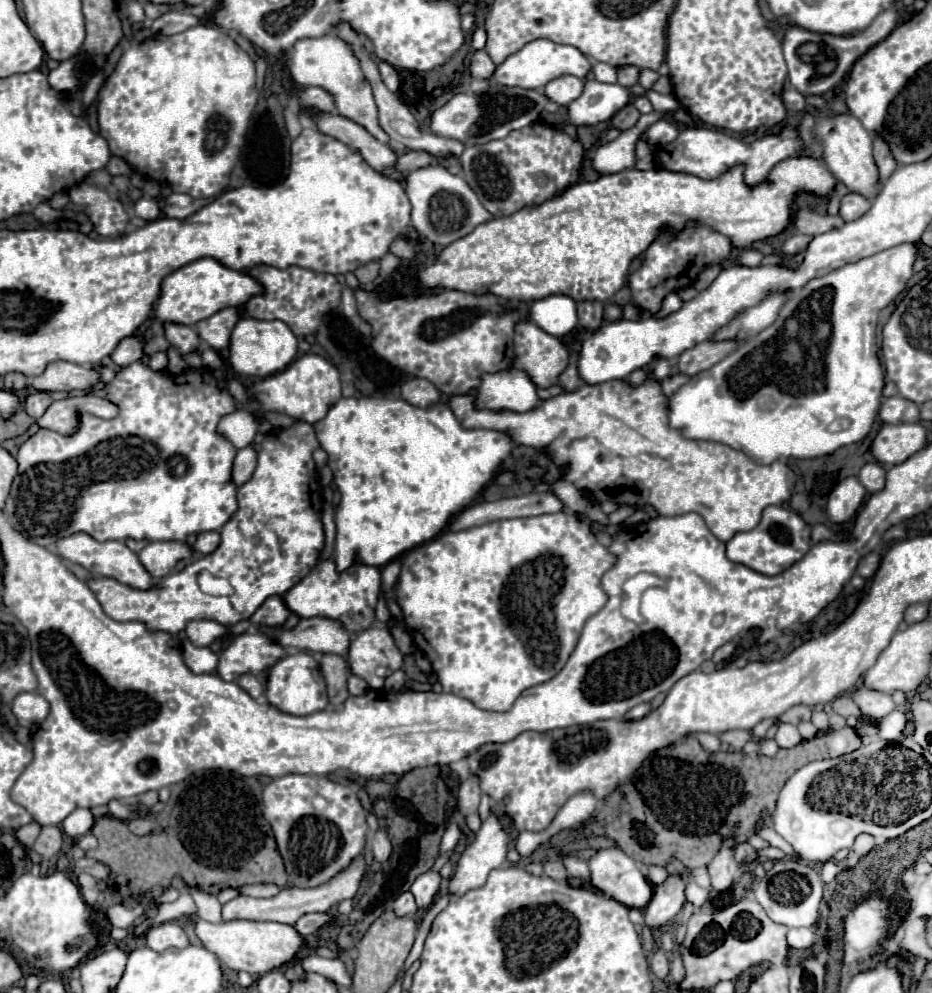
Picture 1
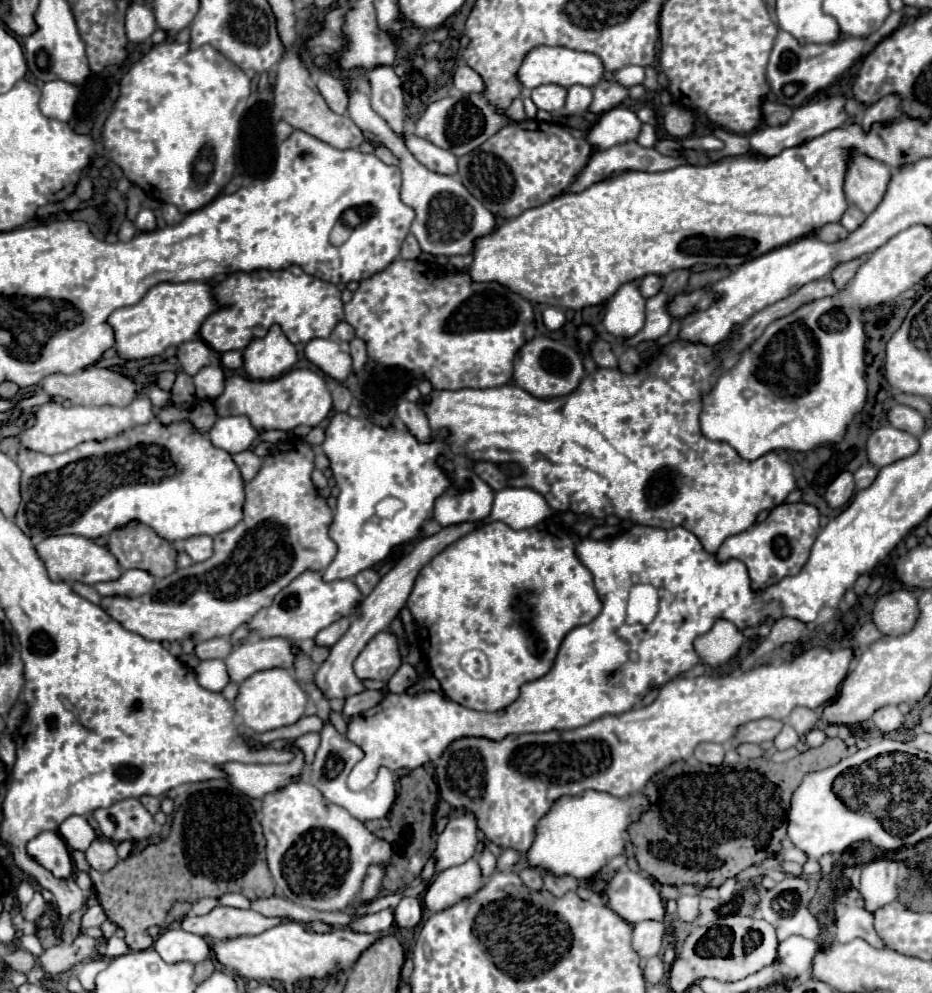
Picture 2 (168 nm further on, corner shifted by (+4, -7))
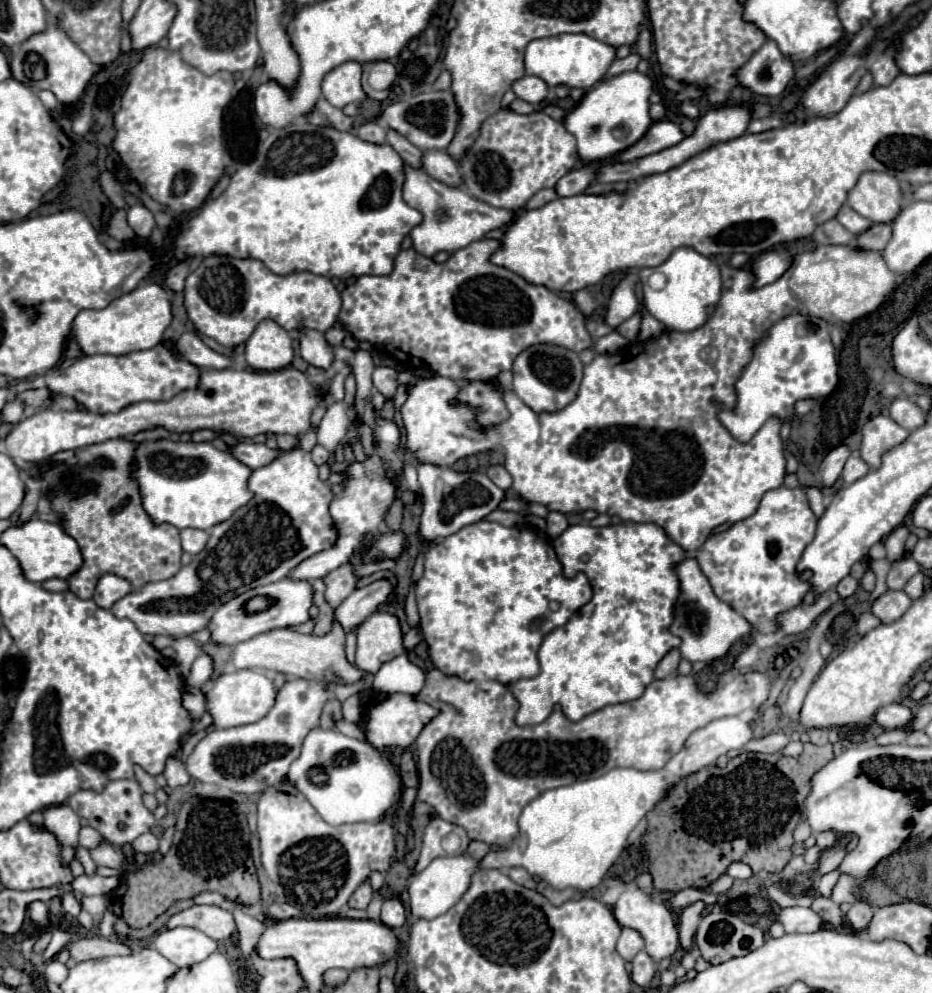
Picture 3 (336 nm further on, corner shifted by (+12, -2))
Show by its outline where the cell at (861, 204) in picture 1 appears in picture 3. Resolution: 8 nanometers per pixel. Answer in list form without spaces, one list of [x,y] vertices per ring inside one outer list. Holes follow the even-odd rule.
[[[843,204],[841,206],[841,210],[837,212],[837,216],[835,216],[849,232],[853,232],[855,236],[859,234],[859,232],[865,232],[869,226],[871,226],[871,222],[867,220],[867,218],[863,218],[863,216],[859,216],[851,206],[847,206],[847,204]]]

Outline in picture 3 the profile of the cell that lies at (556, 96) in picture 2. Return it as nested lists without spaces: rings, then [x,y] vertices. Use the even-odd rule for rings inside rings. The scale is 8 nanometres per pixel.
[[[523,76],[521,80],[517,80],[513,84],[513,92],[517,94],[517,98],[529,102],[529,104],[541,104],[547,98],[549,86],[539,80],[537,76]]]

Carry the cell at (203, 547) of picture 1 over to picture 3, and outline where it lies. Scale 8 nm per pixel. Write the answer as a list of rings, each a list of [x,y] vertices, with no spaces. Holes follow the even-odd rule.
[[[195,528],[181,530],[181,546],[189,554],[199,554],[205,548],[207,538],[209,534],[205,530],[195,530]]]

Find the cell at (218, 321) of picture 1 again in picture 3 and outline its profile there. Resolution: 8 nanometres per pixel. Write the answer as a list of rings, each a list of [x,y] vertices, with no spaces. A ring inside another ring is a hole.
[[[209,256],[207,260],[201,260],[197,270],[191,272],[185,282],[185,310],[201,334],[217,340],[227,348],[235,348],[247,342],[253,330],[257,328],[257,324],[265,318],[275,320],[285,330],[315,328],[319,332],[325,332],[337,322],[337,314],[341,310],[341,296],[333,286],[333,282],[325,276],[317,276],[311,272],[293,272],[287,276],[279,276],[279,274],[273,274],[259,260],[235,260],[229,256]]]

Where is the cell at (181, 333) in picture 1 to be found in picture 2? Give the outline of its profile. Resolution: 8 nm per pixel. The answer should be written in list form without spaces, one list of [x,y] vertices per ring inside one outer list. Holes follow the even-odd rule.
[[[193,339],[193,341],[179,345],[179,349],[177,349],[179,365],[187,375],[195,375],[199,369],[203,369],[211,363],[211,349],[207,353],[207,347],[209,345],[205,345],[201,339]]]

